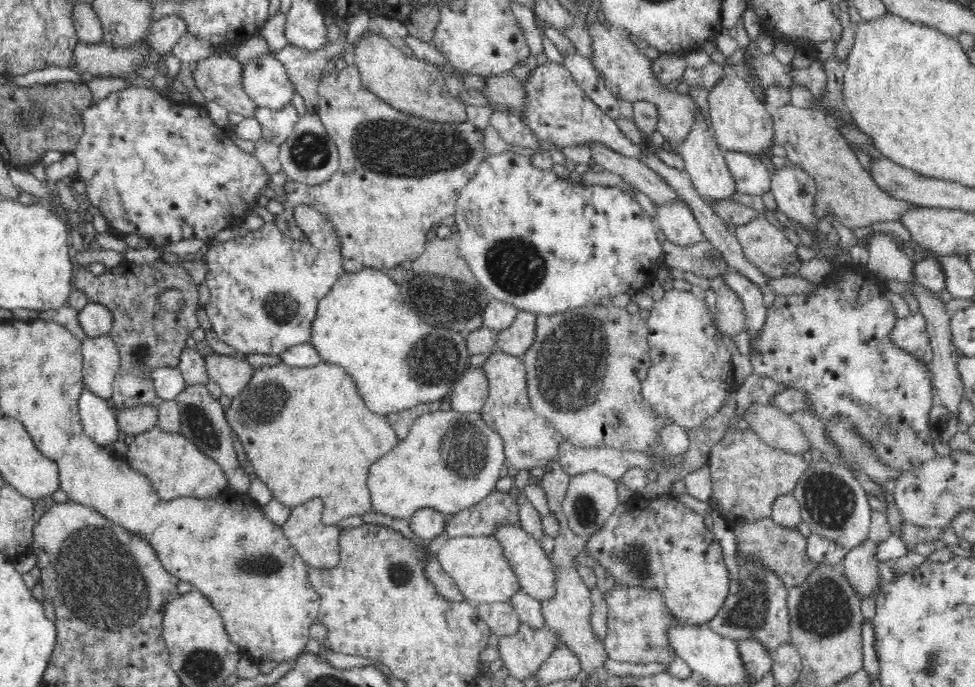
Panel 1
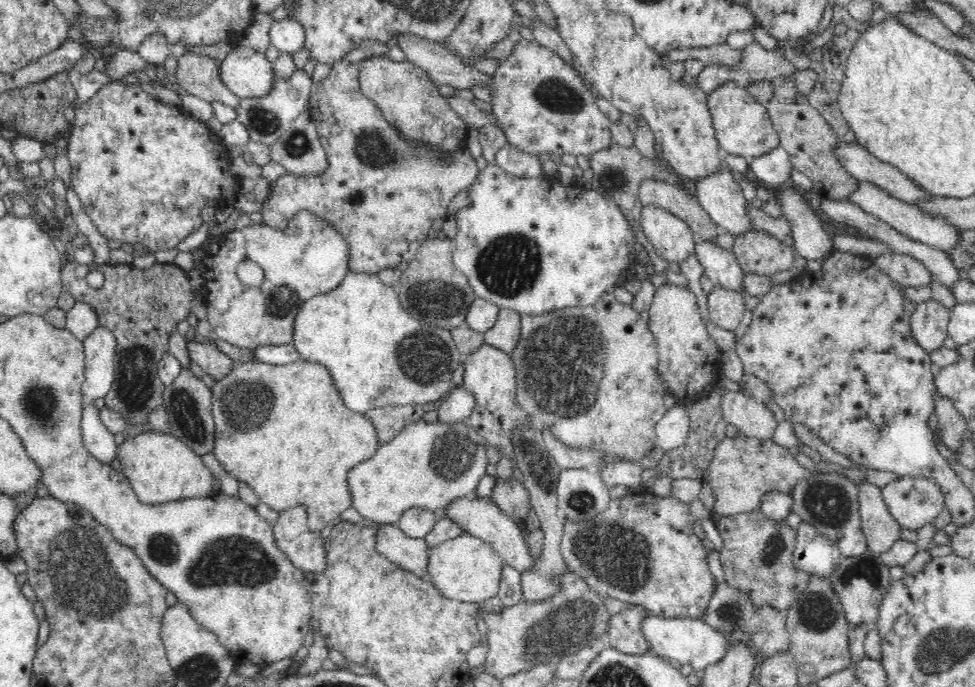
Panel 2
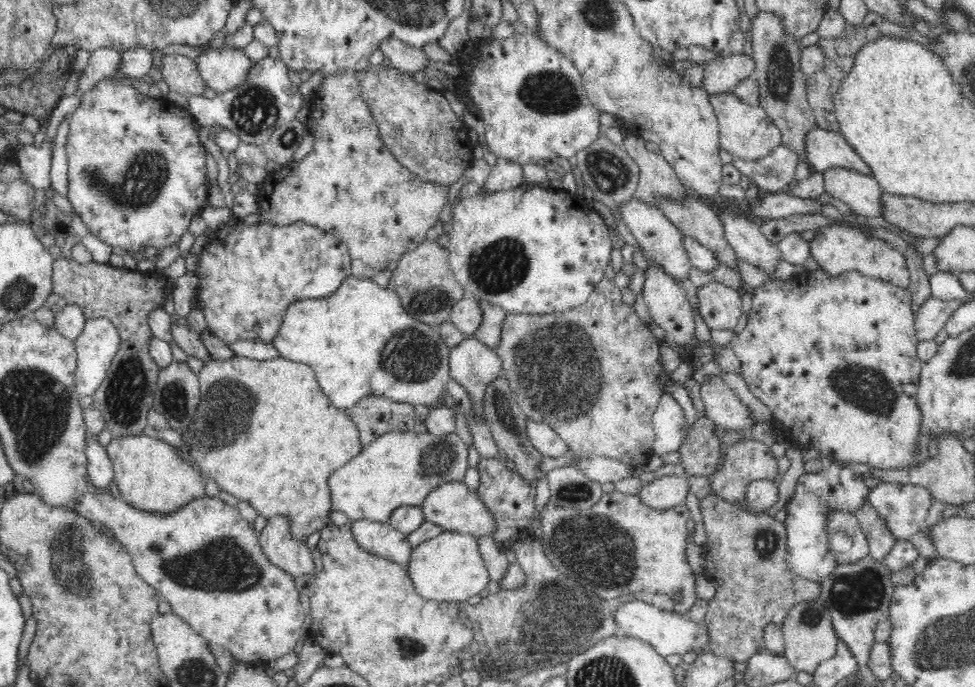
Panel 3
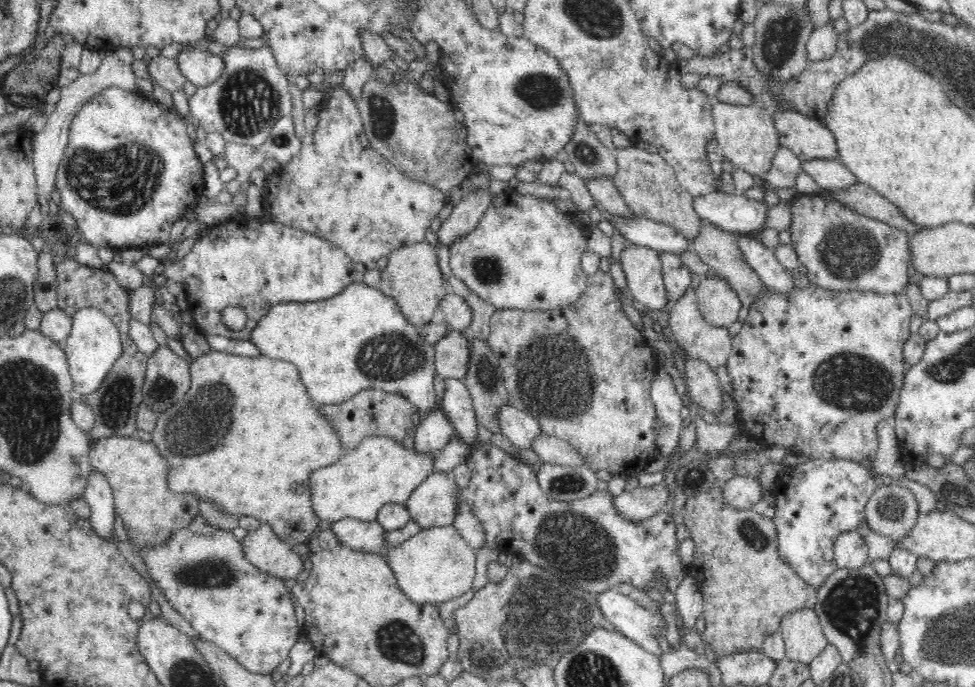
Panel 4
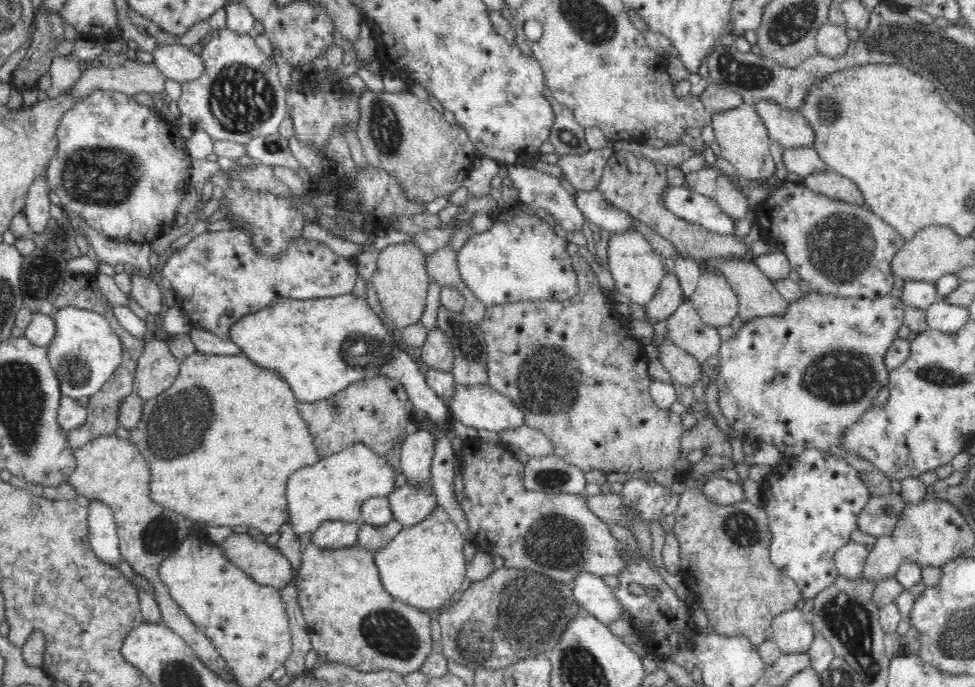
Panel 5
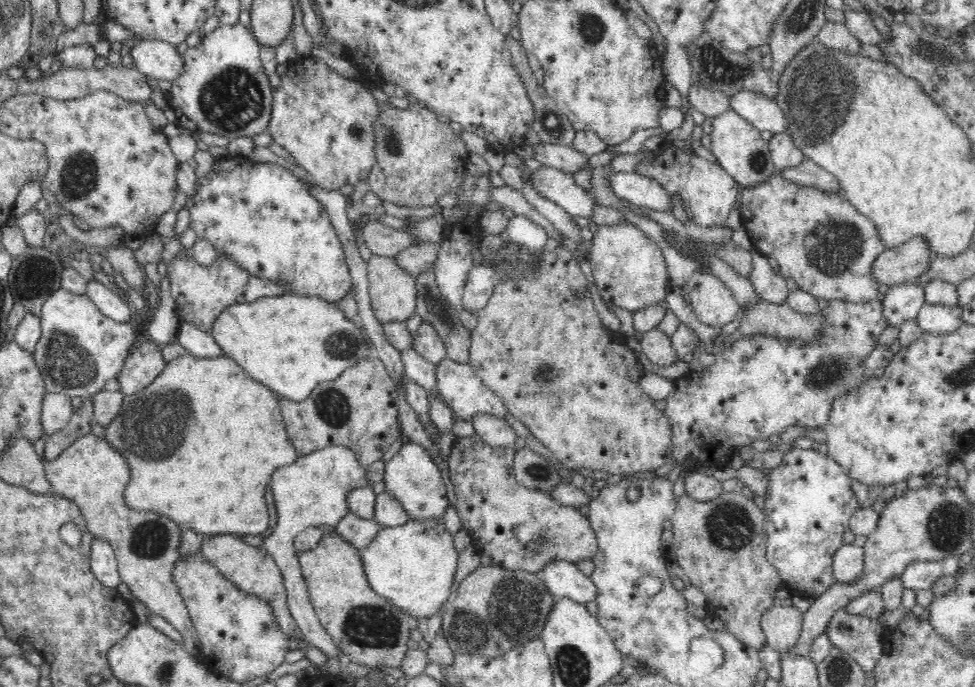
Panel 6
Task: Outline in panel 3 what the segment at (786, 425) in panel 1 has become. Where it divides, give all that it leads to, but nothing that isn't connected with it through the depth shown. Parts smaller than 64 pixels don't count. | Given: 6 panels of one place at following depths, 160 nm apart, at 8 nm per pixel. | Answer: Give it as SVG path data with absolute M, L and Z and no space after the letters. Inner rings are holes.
M711 376L708 383L700 384L704 414L716 425L748 436L757 422L748 406L736 396L721 376Z

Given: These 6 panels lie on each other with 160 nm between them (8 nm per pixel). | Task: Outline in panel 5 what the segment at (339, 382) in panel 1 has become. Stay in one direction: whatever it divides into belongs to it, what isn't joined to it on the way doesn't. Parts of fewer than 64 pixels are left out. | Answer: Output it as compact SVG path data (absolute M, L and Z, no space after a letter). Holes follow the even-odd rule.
M196 352L181 362L171 388L146 402L144 418L150 428L146 428L142 420L134 428L124 430L124 435L142 452L143 459L148 460L152 478L147 489L150 501L169 508L202 528L234 528L244 524L248 528L258 528L268 536L278 532L284 522L290 523L290 513L286 508L286 480L298 468L314 465L322 457L314 447L306 421L298 412L299 402L294 392L282 378L276 371L256 367L242 354L220 356Z

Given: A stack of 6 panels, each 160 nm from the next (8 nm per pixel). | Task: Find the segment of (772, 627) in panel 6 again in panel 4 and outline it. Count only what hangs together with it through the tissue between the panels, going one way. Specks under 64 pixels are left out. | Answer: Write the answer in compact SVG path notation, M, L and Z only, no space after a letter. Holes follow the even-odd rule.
M814 608L789 613L782 620L780 630L785 642L785 656L792 661L809 665L812 658L829 644Z

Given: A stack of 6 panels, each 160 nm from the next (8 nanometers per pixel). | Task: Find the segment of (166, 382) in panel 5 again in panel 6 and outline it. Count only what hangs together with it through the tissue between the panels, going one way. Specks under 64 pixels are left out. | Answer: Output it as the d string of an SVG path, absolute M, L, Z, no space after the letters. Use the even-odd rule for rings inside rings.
M141 342L140 347L127 356L123 370L117 375L120 392L126 396L146 389L166 366L160 345Z

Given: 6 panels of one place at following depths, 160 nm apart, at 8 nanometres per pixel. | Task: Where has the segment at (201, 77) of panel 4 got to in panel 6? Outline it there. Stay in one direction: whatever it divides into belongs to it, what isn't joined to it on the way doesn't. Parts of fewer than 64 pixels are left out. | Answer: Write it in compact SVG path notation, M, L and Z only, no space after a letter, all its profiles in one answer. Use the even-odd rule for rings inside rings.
M158 39L136 41L130 54L133 66L149 79L172 81L182 74L182 55L170 43Z

